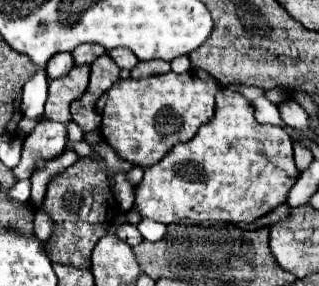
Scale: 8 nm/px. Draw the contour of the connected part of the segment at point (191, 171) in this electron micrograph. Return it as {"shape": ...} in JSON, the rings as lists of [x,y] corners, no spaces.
{"shape":[[[221,87],[213,119],[203,123],[191,141],[177,143],[163,161],[145,167],[143,181],[137,185],[135,207],[139,209],[141,217],[149,217],[165,225],[185,219],[195,223],[211,219],[227,223],[251,223],[285,203],[287,193],[295,185],[297,177],[299,171],[293,163],[293,141],[287,131],[279,125],[257,123],[253,117],[253,105],[237,89]]]}

